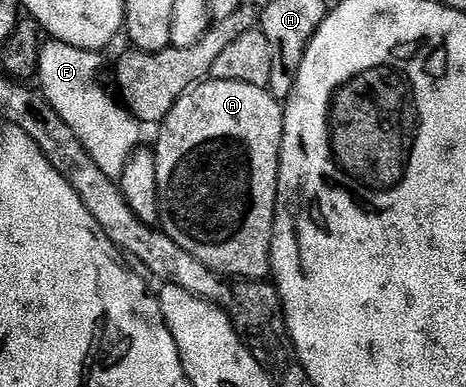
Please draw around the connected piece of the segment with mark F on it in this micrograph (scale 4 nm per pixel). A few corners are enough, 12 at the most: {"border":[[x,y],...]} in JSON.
{"border":[[56,40],[39,56],[43,98],[115,180],[141,126],[91,80],[100,55]]}

